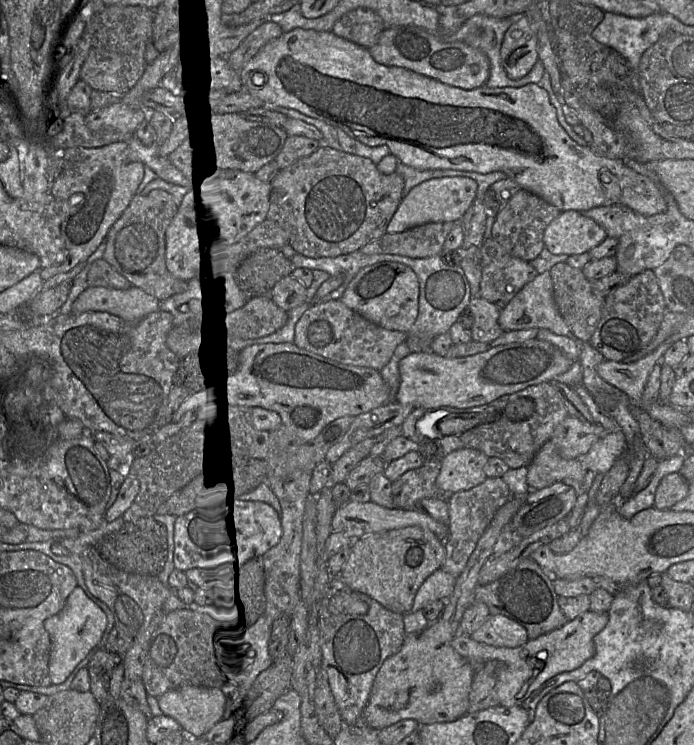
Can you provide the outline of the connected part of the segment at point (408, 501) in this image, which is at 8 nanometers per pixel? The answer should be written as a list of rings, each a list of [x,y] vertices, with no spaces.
[[[426,464],[404,473],[392,485],[394,507],[414,509],[419,500],[436,497],[438,494],[436,479],[439,473],[439,466]]]

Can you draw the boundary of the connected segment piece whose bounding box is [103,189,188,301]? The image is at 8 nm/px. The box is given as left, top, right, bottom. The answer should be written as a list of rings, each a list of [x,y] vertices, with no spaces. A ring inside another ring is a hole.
[[[155,189],[146,195],[136,193],[105,238],[103,259],[132,286],[142,289],[159,301],[188,289],[186,281],[174,277],[168,271],[165,260],[165,234],[177,209],[172,196],[164,190]]]

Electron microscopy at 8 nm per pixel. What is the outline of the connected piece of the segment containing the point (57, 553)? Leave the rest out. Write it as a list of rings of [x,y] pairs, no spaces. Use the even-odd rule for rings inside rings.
[[[122,517],[112,522],[104,521],[94,530],[81,531],[74,538],[54,538],[43,542],[22,542],[3,546],[3,551],[37,550],[49,556],[58,563],[68,566],[75,574],[77,584],[91,599],[93,596],[85,583],[82,569],[82,553],[88,546],[96,546],[106,535],[116,532],[125,524]]]

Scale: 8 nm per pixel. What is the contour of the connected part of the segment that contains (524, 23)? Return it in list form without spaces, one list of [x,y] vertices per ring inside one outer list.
[[[524,13],[506,31],[500,57],[501,64],[511,79],[527,75],[539,60],[537,36]]]

